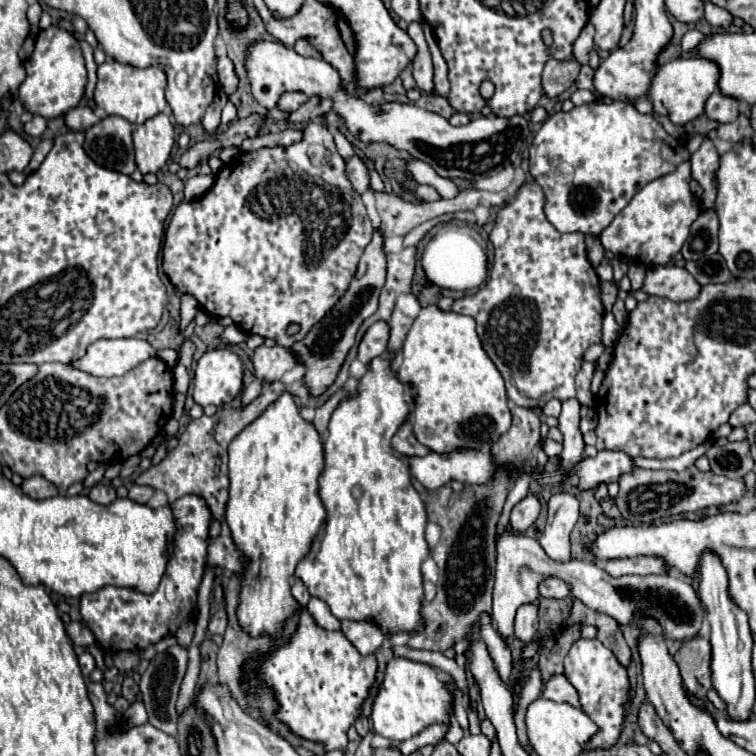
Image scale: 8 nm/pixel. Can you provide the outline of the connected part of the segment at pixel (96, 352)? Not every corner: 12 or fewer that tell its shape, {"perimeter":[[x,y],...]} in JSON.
{"perimeter":[[100,339],[74,365],[116,377],[156,357],[142,339]]}

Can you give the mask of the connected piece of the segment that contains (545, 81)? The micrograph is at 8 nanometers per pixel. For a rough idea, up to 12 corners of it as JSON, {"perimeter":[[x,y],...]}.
{"perimeter":[[548,61],[546,97],[558,97],[578,77],[578,61]]}

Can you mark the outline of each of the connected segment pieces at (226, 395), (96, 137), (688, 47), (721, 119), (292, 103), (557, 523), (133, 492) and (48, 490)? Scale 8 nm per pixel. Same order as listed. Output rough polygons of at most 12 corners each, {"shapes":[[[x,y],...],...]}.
{"shapes":[[[206,351],[194,371],[194,401],[226,405],[242,389],[242,361]],[[104,117],[84,133],[100,167],[132,175],[132,125]],[[688,31],[682,37],[684,53],[698,53],[706,39],[700,31]],[[712,93],[706,115],[732,123],[740,115],[738,99]],[[284,93],[280,109],[290,113],[308,101],[304,93]],[[556,491],[548,501],[542,549],[570,561],[578,497]],[[132,485],[128,497],[136,503],[148,503],[152,487]],[[34,475],[24,479],[22,491],[32,499],[58,495],[56,485]]]}

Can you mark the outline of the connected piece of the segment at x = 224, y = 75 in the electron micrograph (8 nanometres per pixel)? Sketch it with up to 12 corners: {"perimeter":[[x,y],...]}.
{"perimeter":[[218,53],[216,67],[226,95],[236,89],[236,75],[226,53]]}

